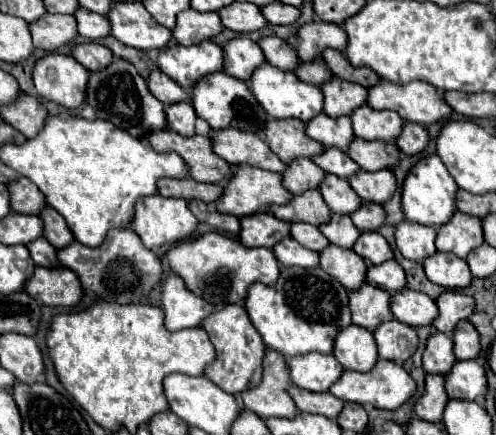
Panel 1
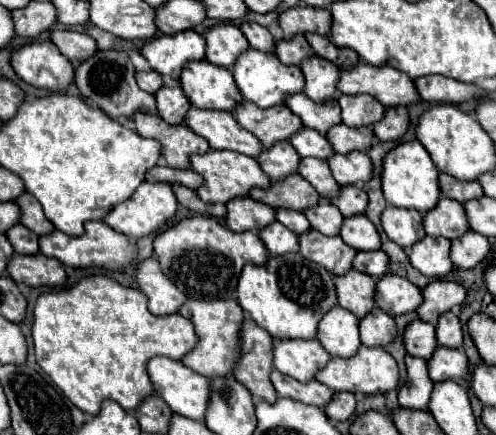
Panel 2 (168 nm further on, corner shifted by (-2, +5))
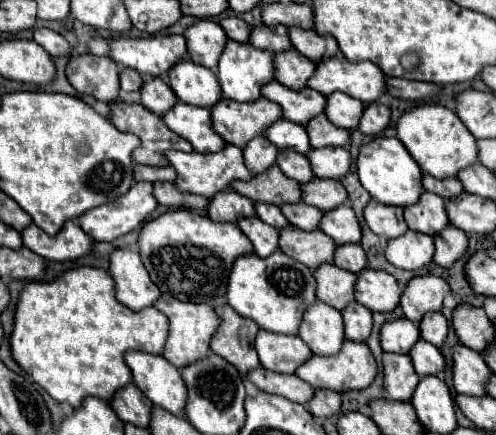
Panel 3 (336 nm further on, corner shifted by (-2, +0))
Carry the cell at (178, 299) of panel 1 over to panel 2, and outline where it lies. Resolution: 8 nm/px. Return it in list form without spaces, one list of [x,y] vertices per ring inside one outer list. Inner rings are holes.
[[[154,257],[146,259],[138,265],[138,285],[140,285],[142,293],[146,293],[146,297],[148,297],[148,309],[158,317],[178,313],[180,305],[188,299],[162,273],[162,269]]]

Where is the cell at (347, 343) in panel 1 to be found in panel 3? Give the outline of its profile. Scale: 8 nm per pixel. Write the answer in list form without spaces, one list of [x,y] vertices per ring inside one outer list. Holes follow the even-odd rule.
[[[314,302],[314,306],[302,316],[298,336],[314,354],[336,354],[344,342],[342,314],[324,302]]]

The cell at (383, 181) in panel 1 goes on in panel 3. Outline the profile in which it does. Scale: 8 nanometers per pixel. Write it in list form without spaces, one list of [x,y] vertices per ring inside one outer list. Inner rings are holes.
[[[324,146],[324,148],[312,148],[310,154],[306,154],[310,160],[310,166],[318,178],[340,178],[350,168],[350,154],[348,150],[340,146]]]

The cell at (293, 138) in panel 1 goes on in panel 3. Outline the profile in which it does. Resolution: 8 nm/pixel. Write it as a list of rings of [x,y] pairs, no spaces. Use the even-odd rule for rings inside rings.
[[[222,98],[210,108],[210,116],[212,130],[218,136],[238,148],[244,148],[254,136],[262,136],[272,122],[280,120],[282,110],[266,98],[258,98],[258,102],[234,102]]]

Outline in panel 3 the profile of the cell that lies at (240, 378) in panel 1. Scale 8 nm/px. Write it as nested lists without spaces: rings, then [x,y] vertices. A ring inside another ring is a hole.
[[[162,294],[162,298],[158,298],[158,302],[154,302],[154,308],[158,308],[162,314],[168,316],[170,334],[168,334],[162,356],[166,356],[166,360],[170,364],[174,364],[176,368],[182,368],[182,366],[188,366],[188,364],[196,362],[198,358],[204,358],[206,354],[210,354],[210,338],[214,336],[214,332],[220,324],[212,306],[180,302],[176,298]]]

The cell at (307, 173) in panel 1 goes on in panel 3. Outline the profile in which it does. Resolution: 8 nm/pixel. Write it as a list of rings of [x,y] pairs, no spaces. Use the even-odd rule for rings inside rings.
[[[264,136],[252,138],[246,146],[244,146],[244,164],[252,174],[260,174],[264,170],[268,170],[274,162],[276,162],[276,152],[278,148],[274,148]]]

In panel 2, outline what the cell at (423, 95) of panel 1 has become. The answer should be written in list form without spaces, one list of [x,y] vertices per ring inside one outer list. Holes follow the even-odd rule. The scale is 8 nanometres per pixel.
[[[358,63],[354,69],[342,71],[338,89],[346,95],[372,95],[384,107],[408,107],[422,101],[418,97],[418,89],[414,89],[414,79],[406,77],[406,73],[392,65],[374,67]]]

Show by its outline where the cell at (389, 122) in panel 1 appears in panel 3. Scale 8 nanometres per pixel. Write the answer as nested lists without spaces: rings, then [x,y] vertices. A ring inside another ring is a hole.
[[[334,92],[326,96],[324,114],[338,128],[356,128],[362,116],[362,108],[364,104],[360,100],[350,98],[348,94],[342,94],[342,92]]]

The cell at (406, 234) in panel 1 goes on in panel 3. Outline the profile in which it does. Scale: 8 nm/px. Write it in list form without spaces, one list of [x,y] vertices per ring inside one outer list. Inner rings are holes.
[[[370,200],[362,214],[364,214],[368,228],[386,240],[398,238],[398,234],[408,230],[404,216],[402,216],[402,208],[398,206],[386,206],[376,200]]]

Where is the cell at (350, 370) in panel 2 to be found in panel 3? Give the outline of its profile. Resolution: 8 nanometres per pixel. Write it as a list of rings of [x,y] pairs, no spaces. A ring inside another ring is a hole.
[[[344,340],[342,350],[338,354],[332,354],[332,356],[312,354],[310,360],[306,360],[306,364],[298,366],[296,376],[302,378],[304,382],[308,382],[312,388],[330,388],[330,390],[336,390],[336,392],[362,390],[362,388],[370,386],[374,376],[376,376],[376,360],[374,360],[370,348],[364,342]]]

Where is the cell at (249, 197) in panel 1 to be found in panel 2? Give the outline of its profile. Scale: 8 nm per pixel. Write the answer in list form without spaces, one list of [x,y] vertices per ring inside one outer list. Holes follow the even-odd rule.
[[[210,151],[204,155],[196,155],[192,157],[192,167],[196,173],[204,177],[204,185],[198,187],[196,193],[206,203],[228,203],[236,197],[248,197],[252,187],[268,189],[268,185],[272,183],[270,177],[262,173],[262,167],[254,157],[248,157],[236,151]]]

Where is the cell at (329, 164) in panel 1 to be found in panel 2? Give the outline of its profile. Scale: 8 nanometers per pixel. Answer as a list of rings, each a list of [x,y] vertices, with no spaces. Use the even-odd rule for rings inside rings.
[[[304,127],[296,135],[290,137],[290,143],[300,153],[300,157],[316,157],[316,159],[330,159],[334,155],[334,147],[326,137],[322,137],[318,131]]]

